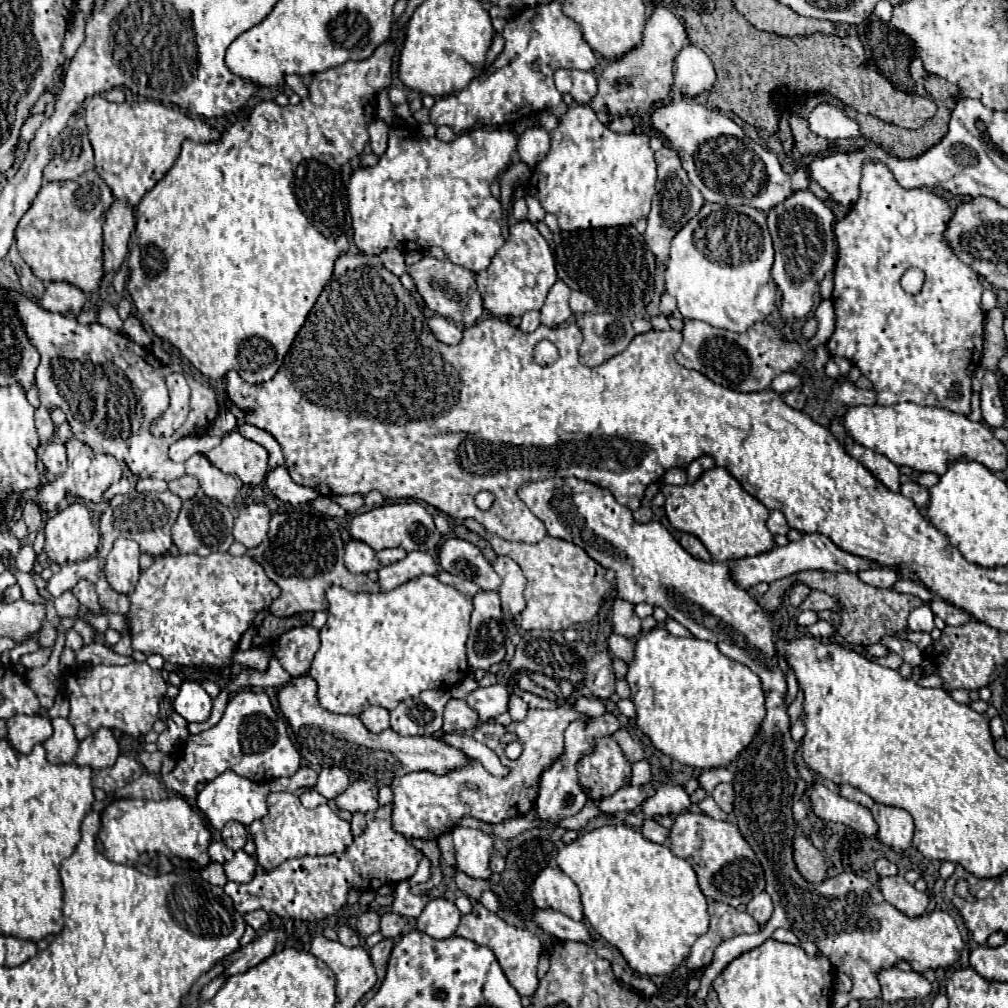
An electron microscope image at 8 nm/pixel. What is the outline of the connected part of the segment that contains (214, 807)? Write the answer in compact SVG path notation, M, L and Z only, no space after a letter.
M225 771L203 787L203 791L197 795L197 807L203 813L203 817L207 817L209 825L217 831L221 831L227 821L239 821L245 827L249 827L253 821L263 819L267 815L267 795L269 793L271 791L267 783L249 781L245 777L239 777L233 771Z

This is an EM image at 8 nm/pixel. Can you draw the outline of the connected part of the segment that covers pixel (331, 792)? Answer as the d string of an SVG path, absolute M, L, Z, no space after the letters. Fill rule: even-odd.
M329 767L319 773L319 781L315 785L315 791L319 791L327 799L335 799L339 793L343 793L349 787L349 777L339 767Z

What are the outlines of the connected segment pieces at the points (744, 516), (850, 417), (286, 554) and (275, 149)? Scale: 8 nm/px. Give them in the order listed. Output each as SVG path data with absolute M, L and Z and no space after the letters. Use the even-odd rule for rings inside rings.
M723 467L705 471L693 485L677 487L661 483L661 493L667 499L665 513L671 525L683 533L699 537L717 563L753 557L769 551L775 545L771 531L767 531L769 509L749 495Z
M875 403L849 407L841 421L847 435L855 443L885 455L899 467L909 465L919 473L929 471L943 475L955 461L977 461L991 471L1001 471L1007 467L1007 449L993 437L985 423L973 423L965 415L957 415L947 409L919 407L915 403L897 403L891 407Z
M315 511L273 515L267 539L259 547L249 549L247 555L251 555L265 569L267 577L281 589L281 595L269 607L275 617L291 617L305 611L325 611L325 591L333 585L339 585L353 593L379 593L379 583L373 583L363 573L353 575L347 571L343 565L343 541L339 525L331 517Z
M387 41L365 61L347 61L339 67L333 67L331 71L313 75L309 85L309 91L313 95L299 105L279 107L275 101L261 101L259 105L255 105L247 119L237 121L229 129L225 129L219 141L209 141L209 143L185 141L181 147L179 159L173 163L167 175L161 181L157 181L157 185L149 193L145 193L145 197L135 207L135 235L141 251L139 255L129 257L131 275L129 275L127 289L137 307L137 315L153 329L155 335L159 335L161 339L167 339L173 347L177 347L205 377L221 379L229 369L235 369L247 383L269 381L281 367L285 353L289 351L297 331L305 323L307 313L315 305L325 283L331 279L335 259L341 253L349 251L349 237L347 237L347 225L345 225L347 197L345 197L345 187L341 183L341 169L349 161L349 157L351 159L357 157L369 141L367 125L375 117L375 91L381 91L391 85L393 53L395 53L395 43Z

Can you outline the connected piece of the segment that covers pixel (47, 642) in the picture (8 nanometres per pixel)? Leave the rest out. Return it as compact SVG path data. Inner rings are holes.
M45 623L45 625L41 627L37 639L39 639L39 643L41 643L43 647L53 647L53 645L55 645L55 639L57 639L57 629L55 629L53 625Z

